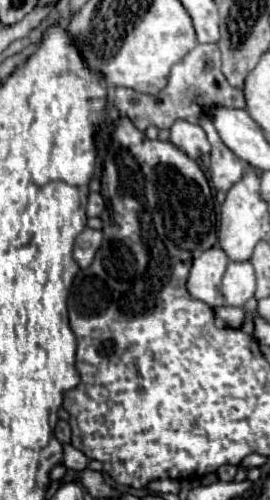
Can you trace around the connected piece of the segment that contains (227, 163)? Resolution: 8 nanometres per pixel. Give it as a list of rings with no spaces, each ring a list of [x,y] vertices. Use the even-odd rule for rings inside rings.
[[[201,116],[199,126],[205,130],[209,144],[211,144],[211,180],[215,184],[217,190],[227,192],[235,182],[241,180],[243,172],[245,172],[245,164],[223,144],[223,140],[219,138],[213,122],[205,116]]]

